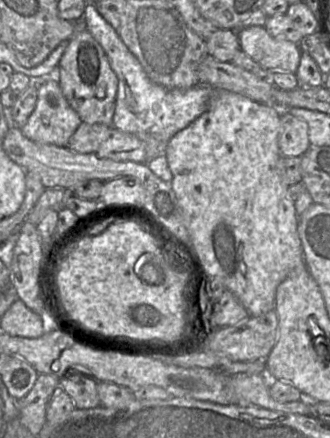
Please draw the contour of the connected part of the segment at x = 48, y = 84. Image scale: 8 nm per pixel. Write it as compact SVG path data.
M57 74L39 78L43 80L37 88L38 96L35 108L21 130L27 138L33 141L67 146L71 136L82 123L82 120L63 96Z

